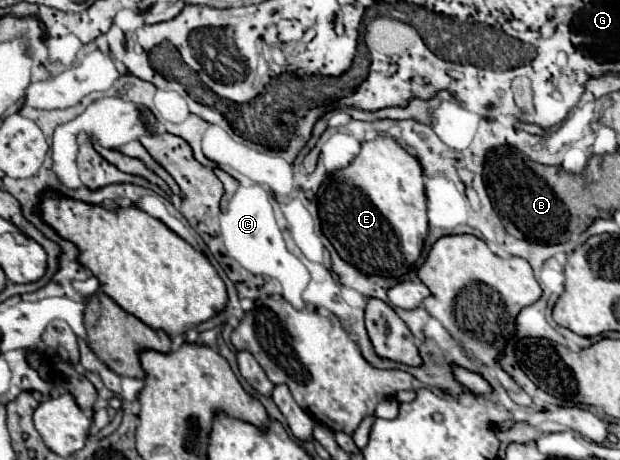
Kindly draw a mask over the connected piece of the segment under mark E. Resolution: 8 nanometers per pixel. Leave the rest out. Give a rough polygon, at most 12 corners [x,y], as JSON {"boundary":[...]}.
{"boundary":[[388,136],[318,190],[322,232],[404,278],[428,236],[424,172]]}

